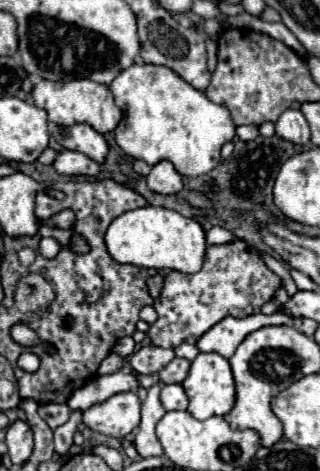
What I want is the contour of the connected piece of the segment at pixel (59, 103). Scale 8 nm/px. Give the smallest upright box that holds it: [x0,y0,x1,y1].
[32,80,122,134]

